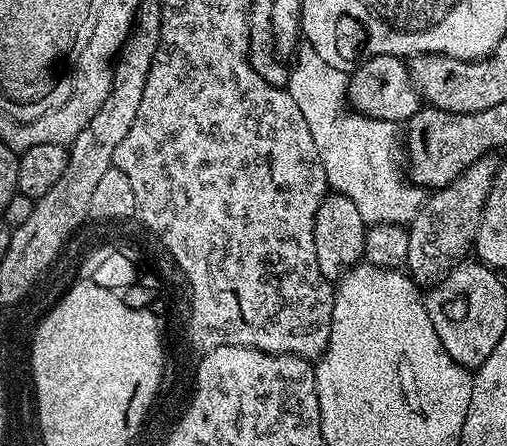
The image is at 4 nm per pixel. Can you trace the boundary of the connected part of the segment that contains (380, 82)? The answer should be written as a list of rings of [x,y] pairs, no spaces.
[[[377,54],[358,63],[349,75],[346,97],[349,105],[357,113],[376,120],[388,120],[389,122],[397,122],[399,124],[409,123],[410,118],[416,116],[416,112],[423,109],[424,106],[423,96],[416,88],[416,84],[410,75],[407,59],[396,54]]]

